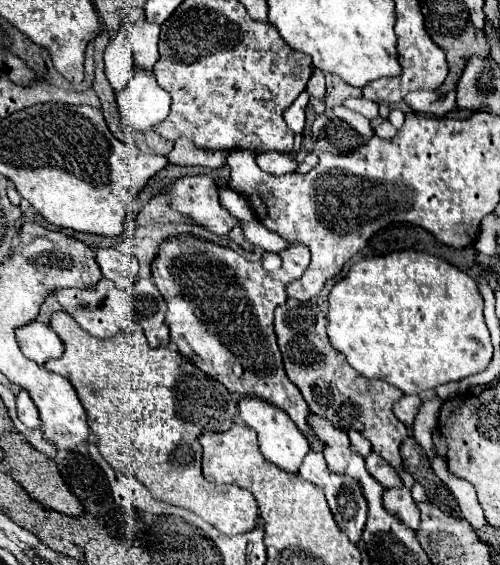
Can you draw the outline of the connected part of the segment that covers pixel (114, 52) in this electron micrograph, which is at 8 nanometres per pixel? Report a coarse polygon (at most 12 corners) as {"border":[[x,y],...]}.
{"border":[[124,34],[104,50],[104,74],[118,94],[130,82]]}

